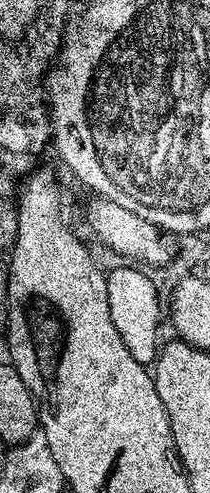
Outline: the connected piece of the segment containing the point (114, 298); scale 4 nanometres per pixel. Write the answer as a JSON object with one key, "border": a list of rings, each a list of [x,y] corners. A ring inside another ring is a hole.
{"border":[[[133,264],[121,265],[125,266],[117,266],[113,271],[110,269],[107,274],[107,300],[111,304],[111,320],[115,320],[115,328],[119,336],[123,336],[123,344],[127,344],[131,356],[149,368],[156,363],[159,353],[157,329],[161,326],[161,302],[157,299],[157,286],[144,274],[144,269]]]}

